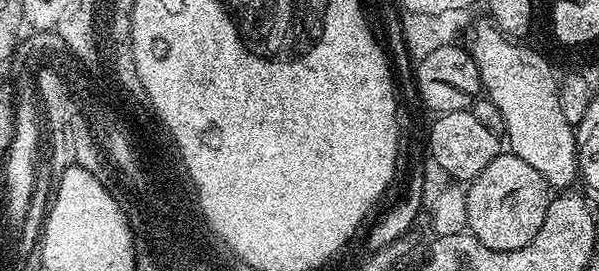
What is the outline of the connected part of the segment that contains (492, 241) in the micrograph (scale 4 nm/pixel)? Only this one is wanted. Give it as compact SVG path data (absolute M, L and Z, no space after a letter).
M500 152L491 160L484 172L477 174L465 187L465 194L469 233L493 250L524 248L524 244L540 232L544 212L552 197L540 172L536 172L532 164L524 164L520 156L509 152Z

